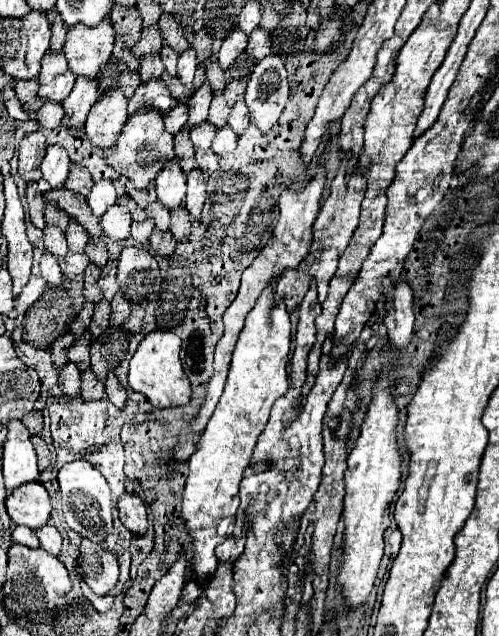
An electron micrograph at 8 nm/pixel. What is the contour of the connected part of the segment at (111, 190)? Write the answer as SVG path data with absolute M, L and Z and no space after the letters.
M109 179L95 181L91 193L87 195L87 201L89 201L91 209L93 209L93 215L101 217L117 201L117 193L115 193L115 187L113 187L113 181L109 181Z

